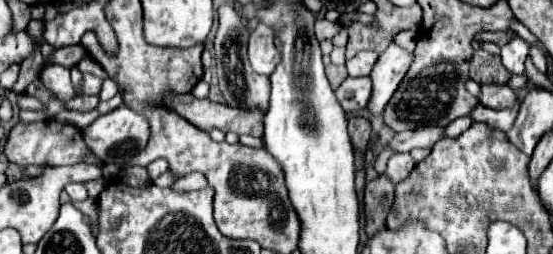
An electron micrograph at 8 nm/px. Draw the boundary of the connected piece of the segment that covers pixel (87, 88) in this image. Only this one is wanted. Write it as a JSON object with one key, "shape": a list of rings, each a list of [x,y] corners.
{"shape":[[[84,74],[80,82],[80,94],[98,94],[102,86],[102,80],[96,78],[94,74]]]}

